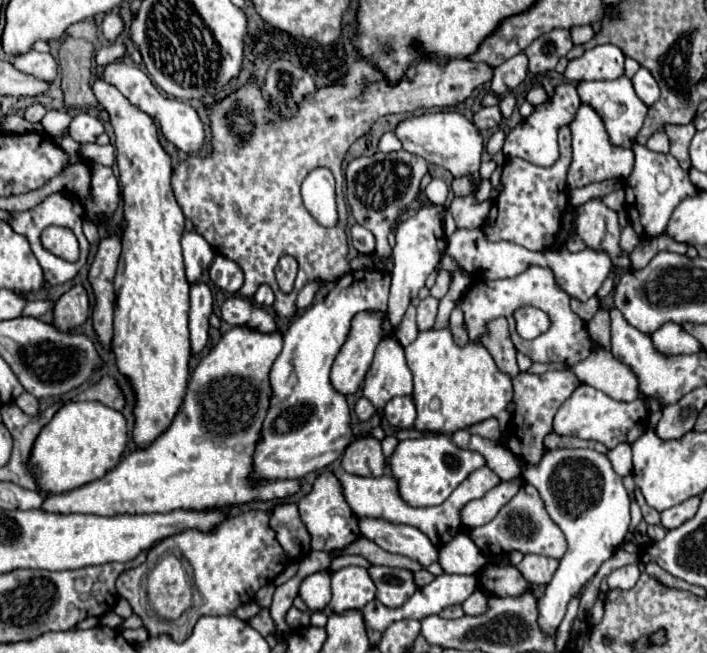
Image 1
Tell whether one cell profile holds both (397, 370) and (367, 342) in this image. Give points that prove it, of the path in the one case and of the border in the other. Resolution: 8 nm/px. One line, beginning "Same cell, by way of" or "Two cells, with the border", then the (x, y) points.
Two cells, with the border (363, 384), (363, 382), (365, 381), (365, 376), (367, 375), (369, 368), (371, 367), (375, 350), (377, 349), (379, 342), (384, 337)

